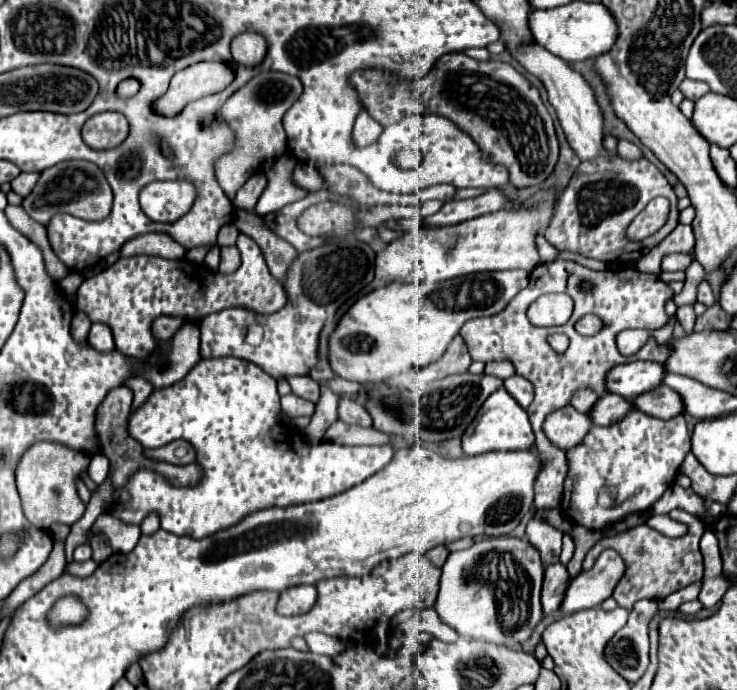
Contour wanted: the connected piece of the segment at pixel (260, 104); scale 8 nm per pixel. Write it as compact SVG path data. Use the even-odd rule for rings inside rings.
M264 70L256 74L250 82L238 88L220 108L218 116L228 124L234 132L234 148L222 154L214 162L214 170L218 183L231 200L235 198L241 186L256 172L260 156L278 158L278 154L286 152L286 134L282 128L284 112L298 100L300 96L300 80L274 70ZM250 134L258 136L250 136Z

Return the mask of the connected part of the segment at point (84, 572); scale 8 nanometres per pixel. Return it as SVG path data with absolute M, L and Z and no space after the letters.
M90 559L82 563L77 563L73 561L66 566L65 571L73 576L87 577L93 574L97 567L98 565L94 562L93 559Z

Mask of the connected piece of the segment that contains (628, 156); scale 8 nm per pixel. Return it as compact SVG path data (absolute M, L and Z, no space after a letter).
M620 140L618 142L618 156L624 160L640 160L644 154L636 144L632 144L628 140Z

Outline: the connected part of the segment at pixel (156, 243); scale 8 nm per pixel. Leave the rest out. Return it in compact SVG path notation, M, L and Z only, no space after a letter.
M148 232L140 234L132 240L128 240L122 250L122 256L138 256L138 254L152 254L152 256L162 256L162 258L176 258L182 260L186 256L186 248L178 244L174 238L168 234L160 232Z

